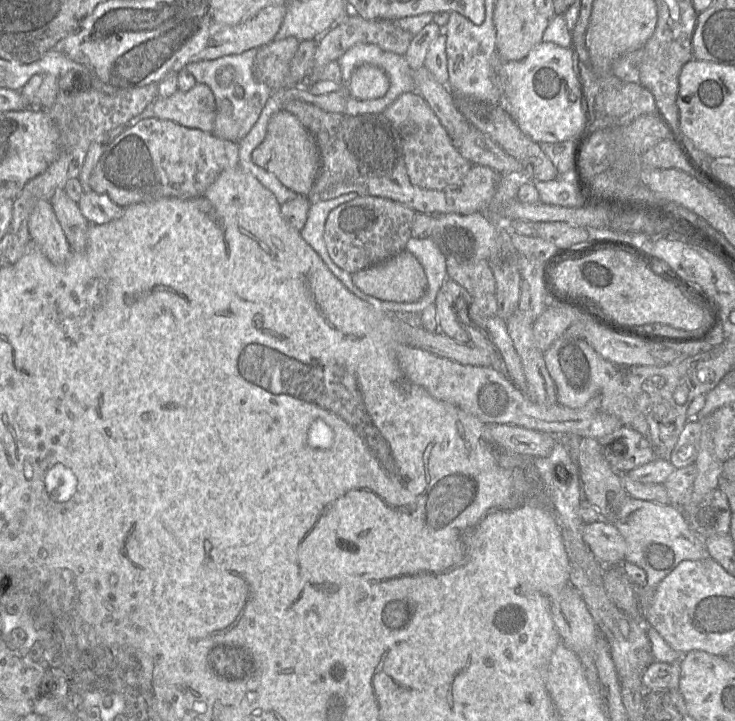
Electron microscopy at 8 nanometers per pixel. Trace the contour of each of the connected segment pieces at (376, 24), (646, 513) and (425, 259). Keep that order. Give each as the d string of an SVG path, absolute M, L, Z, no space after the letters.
M350 12L316 40L317 47L314 56L314 64L309 76L302 85L307 84L309 78L315 77L318 71L326 64L337 61L340 56L356 44L375 44L385 51L404 55L413 37L410 32L402 29L394 20L366 20Z
M627 496L613 525L626 541L625 561L640 567L647 581L636 590L640 611L646 610L653 600L659 583L682 561L709 558L704 540L694 534L680 508L661 505Z
M411 237L405 245L405 250L410 252L423 267L428 286L425 294L420 299L402 304L418 304L429 294L432 295L432 298L436 298L439 289L447 278L446 257L431 237Z

